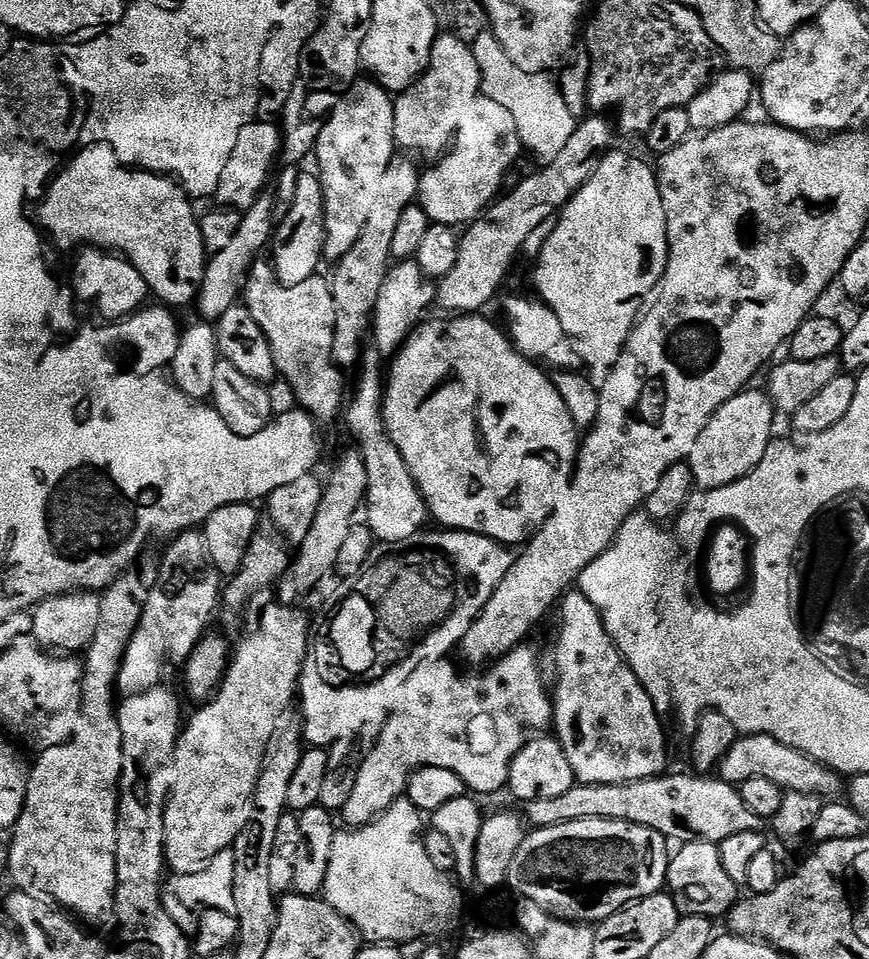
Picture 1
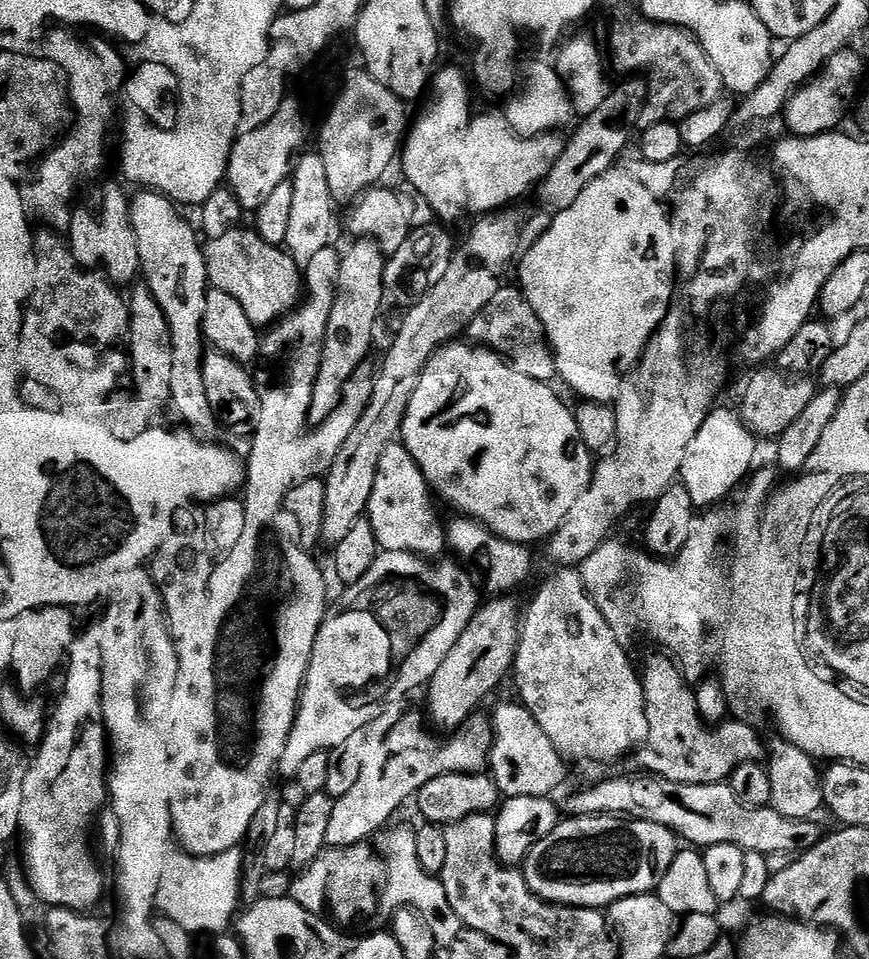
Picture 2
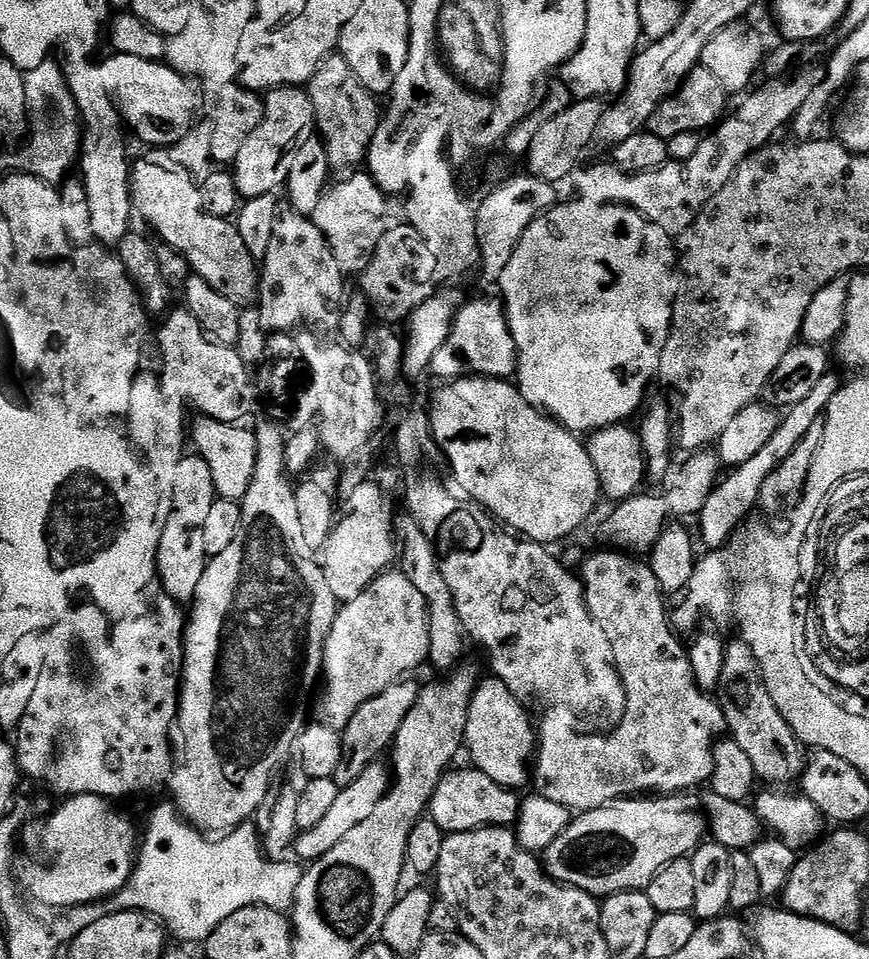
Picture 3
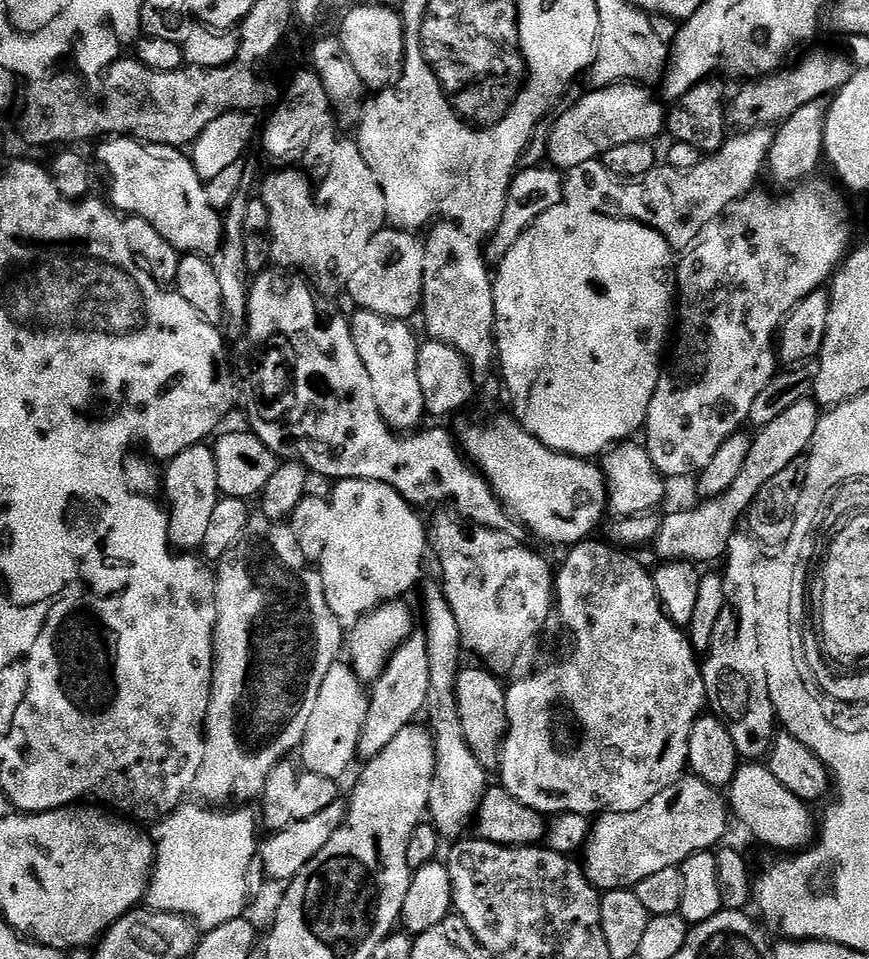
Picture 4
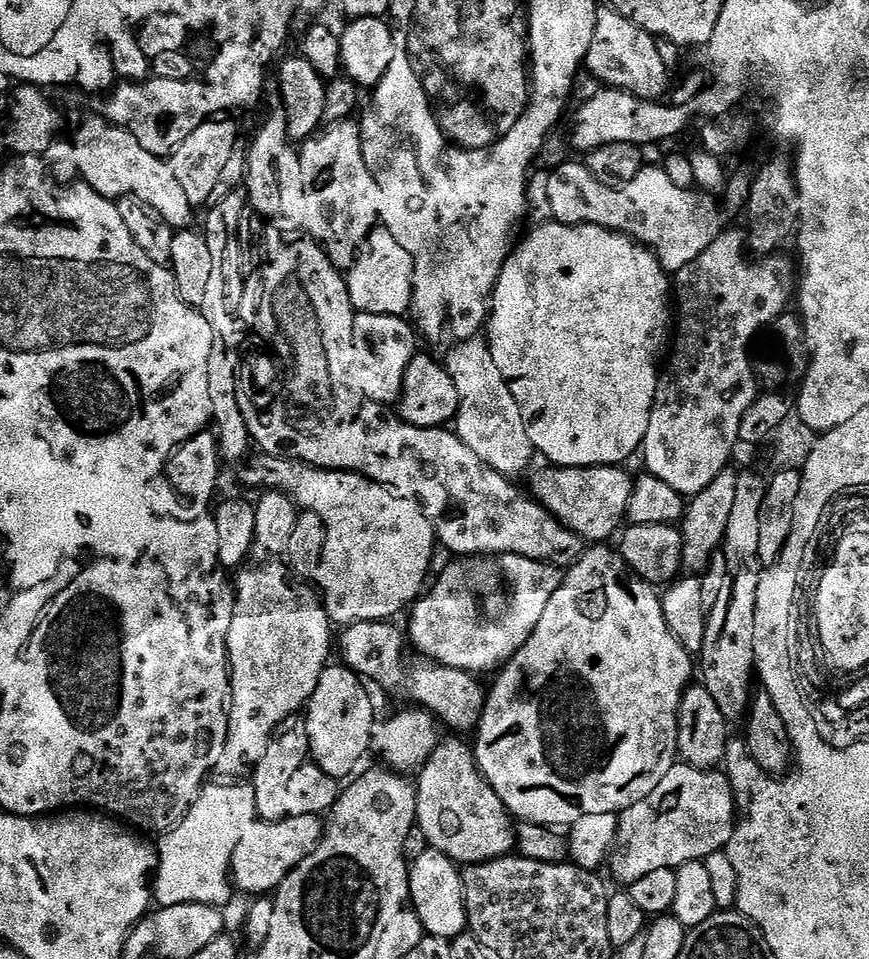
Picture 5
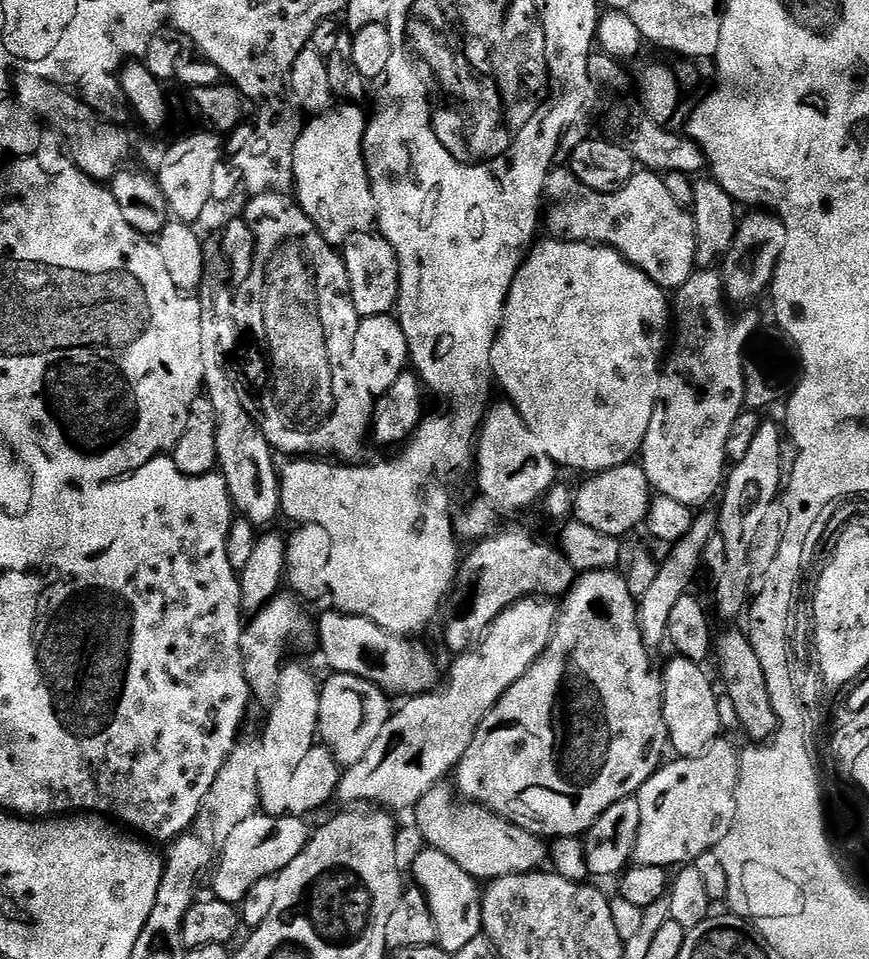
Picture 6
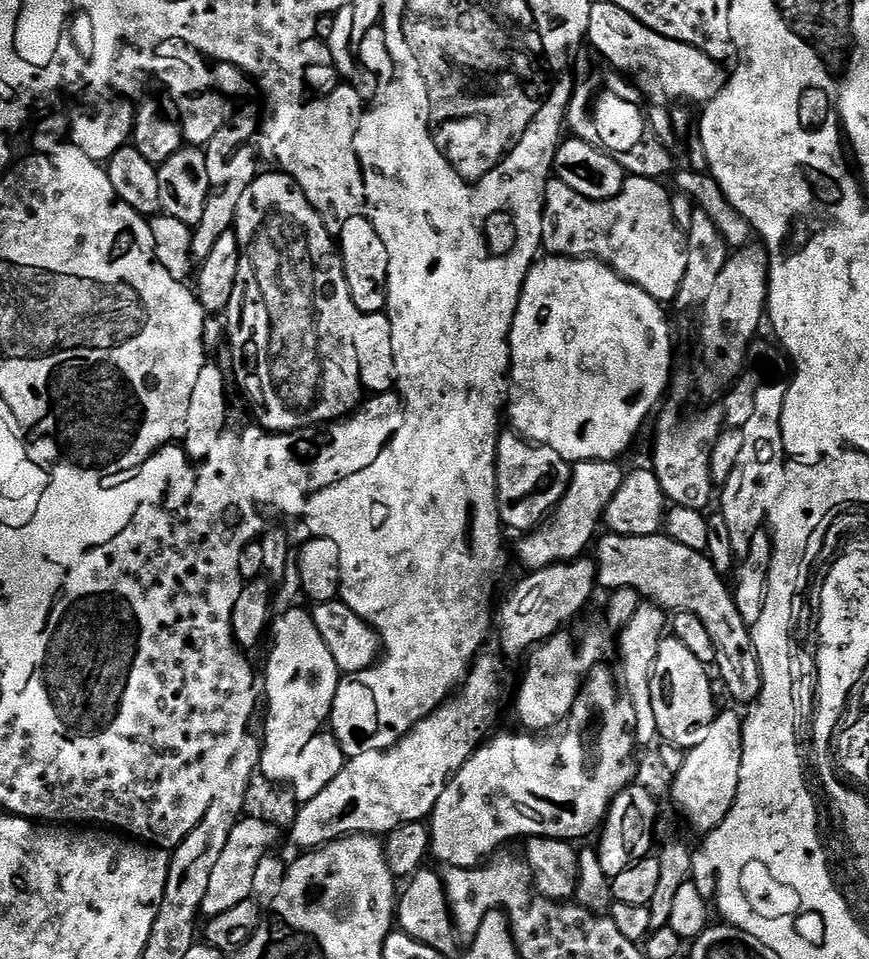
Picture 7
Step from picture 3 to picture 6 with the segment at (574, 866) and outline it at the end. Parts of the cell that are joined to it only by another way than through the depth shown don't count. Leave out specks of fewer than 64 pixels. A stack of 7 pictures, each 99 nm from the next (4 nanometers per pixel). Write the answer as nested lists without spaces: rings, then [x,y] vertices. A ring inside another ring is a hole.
[[[717,739],[699,756],[665,763],[641,786],[638,799],[642,822],[636,843],[636,864],[669,870],[688,866],[711,848],[719,849],[726,834],[730,834],[736,817],[741,753],[724,739]]]

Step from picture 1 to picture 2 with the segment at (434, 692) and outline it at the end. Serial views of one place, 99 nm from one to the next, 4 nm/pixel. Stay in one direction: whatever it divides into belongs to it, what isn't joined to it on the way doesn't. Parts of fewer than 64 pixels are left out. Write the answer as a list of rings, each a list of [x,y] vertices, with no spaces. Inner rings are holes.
[[[408,712],[397,724],[393,723],[378,750],[366,758],[362,766],[362,778],[358,778],[358,783],[335,801],[333,817],[327,827],[327,847],[352,848],[372,835],[375,837],[389,823],[387,820],[407,800],[409,803],[422,790],[422,786],[426,786],[426,782],[442,774],[483,773],[490,764],[494,733],[491,719],[487,715],[480,715],[473,714],[465,724],[455,729],[441,748],[436,748],[436,740],[428,733],[429,725],[423,715],[420,717],[416,712]]]

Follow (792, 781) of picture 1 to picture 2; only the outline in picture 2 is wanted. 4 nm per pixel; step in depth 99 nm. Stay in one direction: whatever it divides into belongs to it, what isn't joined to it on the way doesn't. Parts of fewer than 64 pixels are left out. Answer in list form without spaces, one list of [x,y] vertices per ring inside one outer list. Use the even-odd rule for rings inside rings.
[[[659,654],[652,656],[642,664],[642,679],[644,682],[644,701],[646,702],[646,718],[648,719],[648,738],[646,743],[635,753],[635,767],[654,776],[661,776],[670,782],[683,784],[722,784],[731,777],[733,770],[742,764],[760,762],[766,756],[766,744],[748,724],[729,718],[723,724],[710,726],[707,720],[700,717],[696,705],[696,693],[690,687],[689,681],[680,671],[671,655]]]

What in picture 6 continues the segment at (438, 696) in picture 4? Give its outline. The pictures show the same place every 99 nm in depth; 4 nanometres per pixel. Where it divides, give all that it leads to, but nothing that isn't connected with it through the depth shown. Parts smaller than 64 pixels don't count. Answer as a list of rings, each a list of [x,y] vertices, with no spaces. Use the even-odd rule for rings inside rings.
[[[451,783],[434,785],[418,801],[414,815],[414,826],[423,834],[425,845],[449,855],[477,882],[491,882],[510,874],[538,872],[549,863],[550,848],[541,837],[522,830],[522,826],[510,823],[491,808],[458,798],[457,789]]]

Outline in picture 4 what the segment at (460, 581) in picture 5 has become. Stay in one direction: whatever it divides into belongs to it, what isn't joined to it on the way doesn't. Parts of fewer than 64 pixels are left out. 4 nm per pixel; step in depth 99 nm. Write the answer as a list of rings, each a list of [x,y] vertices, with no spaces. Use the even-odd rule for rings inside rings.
[[[413,631],[398,651],[392,653],[391,659],[384,667],[384,672],[371,685],[372,697],[369,695],[364,710],[364,725],[360,731],[360,741],[356,747],[359,759],[367,762],[373,760],[390,741],[406,730],[417,719],[416,715],[425,711],[430,694],[430,658],[428,643],[423,631]]]

